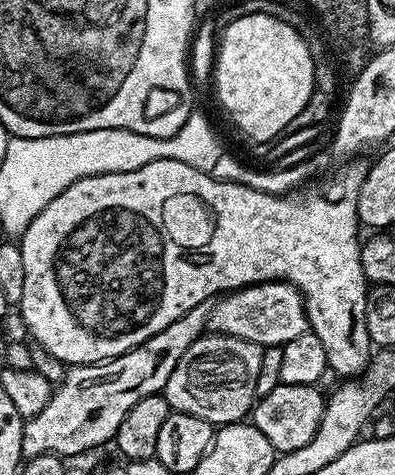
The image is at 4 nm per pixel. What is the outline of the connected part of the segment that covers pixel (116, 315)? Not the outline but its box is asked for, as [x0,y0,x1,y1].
[18,160,370,378]

